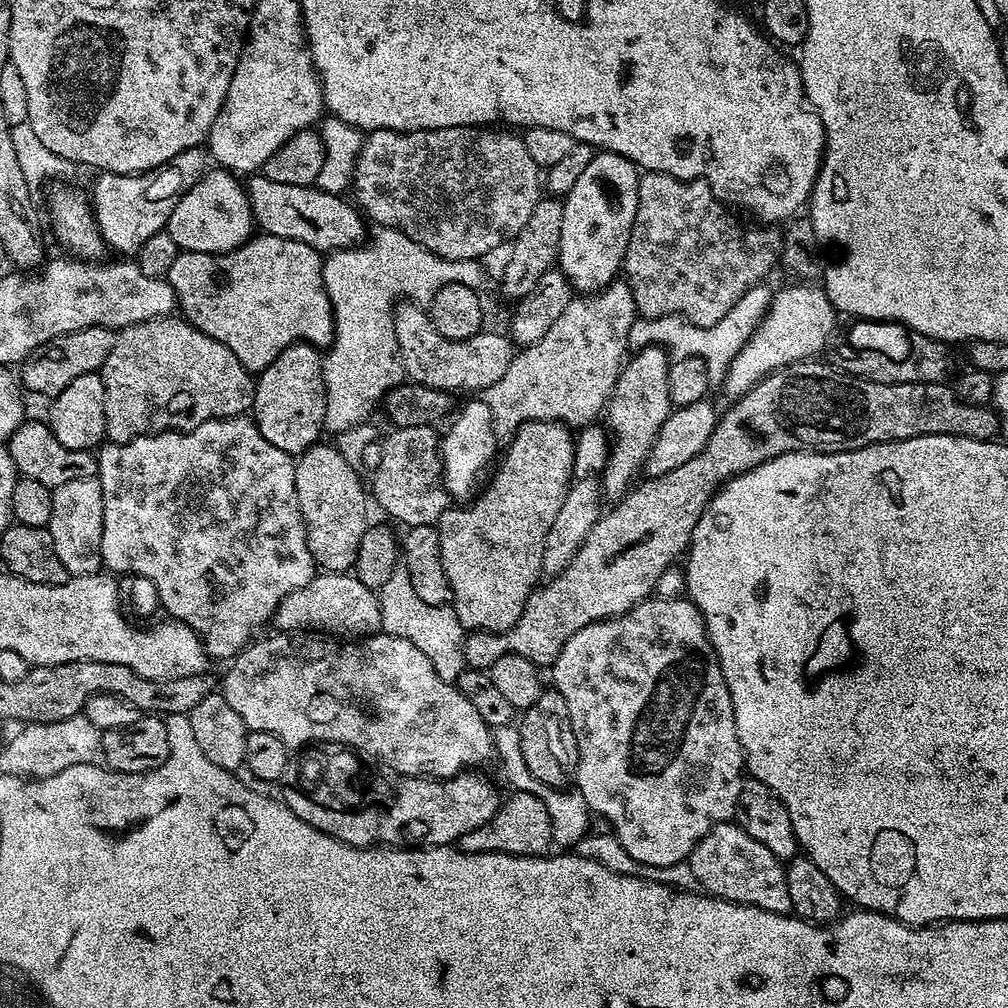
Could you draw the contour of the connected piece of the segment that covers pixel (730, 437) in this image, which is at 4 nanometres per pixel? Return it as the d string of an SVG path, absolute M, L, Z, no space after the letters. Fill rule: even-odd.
M801 362L799 364L787 364L785 368L778 368L771 372L764 380L759 380L752 389L744 393L742 396L737 396L731 401L732 404L728 409L723 409L722 415L716 421L716 429L714 434L710 434L710 442L706 442L706 446L694 458L690 458L690 462L682 462L682 466L678 466L674 470L670 470L670 474L662 474L661 476L650 476L641 479L631 490L624 493L620 504L617 508L612 508L603 513L600 519L596 521L596 525L590 530L590 534L586 534L584 545L576 552L576 557L573 558L571 564L565 566L562 571L555 573L551 577L552 580L541 583L528 596L526 606L522 610L522 614L518 618L518 622L510 630L505 632L472 632L465 637L464 642L464 660L469 669L487 671L490 667L504 655L521 655L522 658L529 659L531 663L537 666L551 666L556 663L558 654L562 650L562 646L566 646L566 642L574 634L578 634L578 630L582 630L582 626L590 626L599 620L609 620L615 616L621 616L630 611L635 604L640 604L643 600L649 599L656 591L656 583L658 578L662 578L662 574L667 568L673 567L673 564L681 559L682 554L687 553L688 545L692 543L692 531L698 522L698 518L704 513L704 508L712 501L712 496L718 491L721 484L731 480L733 476L749 472L754 466L758 466L762 462L766 462L770 458L778 458L787 452L849 452L850 450L858 450L865 448L871 444L885 444L891 440L905 440L906 438L918 438L919 436L969 436L975 440L990 440L999 433L1000 418L995 411L988 406L974 406L962 402L955 394L955 391L947 383L931 384L930 382L914 382L913 384L879 384L878 381L863 376L853 376L850 372L845 372L831 363L816 364L820 362Z

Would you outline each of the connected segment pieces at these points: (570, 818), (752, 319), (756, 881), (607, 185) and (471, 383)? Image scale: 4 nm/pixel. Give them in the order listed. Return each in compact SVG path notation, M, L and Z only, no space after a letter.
M506 724L502 725L501 728L492 728L492 746L498 760L500 756L500 768L504 771L504 780L509 784L509 789L534 794L534 798L540 799L546 805L546 810L550 814L553 845L559 846L561 844L564 847L561 849L568 850L575 846L583 836L589 835L588 816L590 817L590 809L588 803L580 797L579 792L551 788L546 786L546 782L538 782L538 778L534 778L534 774L530 774L530 770L526 766L526 758L522 758L519 727Z
M761 282L754 285L714 326L699 328L683 316L640 316L630 326L628 335L629 349L639 350L649 346L659 346L665 349L672 358L686 358L687 356L700 356L706 362L708 379L712 382L723 381L724 375L728 373L728 367L733 358L742 350L744 343L754 334L754 330L760 325L760 319L768 311L768 304L774 295L771 283Z
M735 822L719 824L711 828L696 843L686 862L694 874L697 885L709 896L715 896L718 900L729 900L735 904L758 906L762 910L771 912L785 914L792 912L790 890L786 890L785 865L777 856L770 854L770 850L766 850L766 846L762 846L762 842L758 842L758 838L750 838L750 834L746 834L746 830L742 830Z
M600 150L593 155L590 166L586 166L585 172L579 176L574 190L570 190L570 194L563 197L562 238L558 242L556 264L577 293L599 292L621 275L626 246L630 242L630 230L634 226L634 214L638 210L640 177L641 173L636 165L622 158L622 154Z
M416 302L397 303L392 317L394 334L400 347L403 375L422 386L434 387L451 394L476 394L498 382L512 361L514 344L507 335L499 336L496 332L481 330L477 336L471 336L468 340L451 340L438 334L427 311Z

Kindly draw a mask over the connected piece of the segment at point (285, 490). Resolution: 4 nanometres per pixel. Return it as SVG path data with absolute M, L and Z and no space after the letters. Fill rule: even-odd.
M243 415L231 416L229 420L211 420L202 422L202 426L192 428L189 432L156 432L153 436L134 438L129 444L108 442L99 452L100 461L97 462L95 471L102 486L100 559L103 567L112 574L150 578L150 582L154 582L154 587L158 589L161 609L165 613L168 611L167 615L171 619L179 620L181 624L190 626L190 630L197 632L209 657L230 659L239 650L240 644L251 638L252 628L260 628L267 620L269 623L275 617L276 607L280 605L282 598L286 598L286 594L306 586L306 582L310 582L318 574L316 559L308 549L302 510L298 506L296 466L293 457L278 450L278 446L270 446L270 442L266 442L266 438L262 438L258 430L255 419Z

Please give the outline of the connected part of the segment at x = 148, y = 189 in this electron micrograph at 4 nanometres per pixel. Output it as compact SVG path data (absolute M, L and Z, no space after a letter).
M203 147L182 150L182 154L174 154L170 162L152 168L148 172L135 172L132 176L99 173L90 187L92 212L100 227L105 245L116 252L134 254L153 234L165 231L170 214L174 214L174 206L209 171L210 157Z

